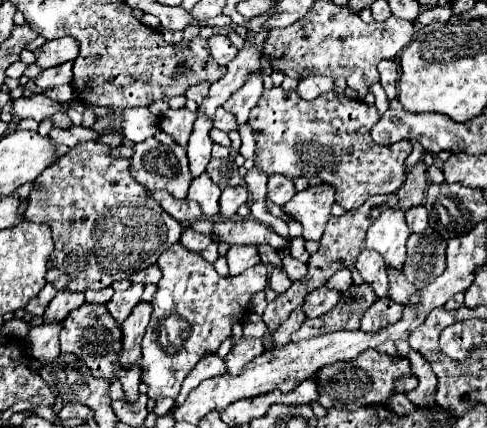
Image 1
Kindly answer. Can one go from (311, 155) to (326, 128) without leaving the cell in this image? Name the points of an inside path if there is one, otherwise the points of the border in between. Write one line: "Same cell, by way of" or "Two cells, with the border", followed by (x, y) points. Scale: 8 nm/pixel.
Same cell, by way of (315, 140)

